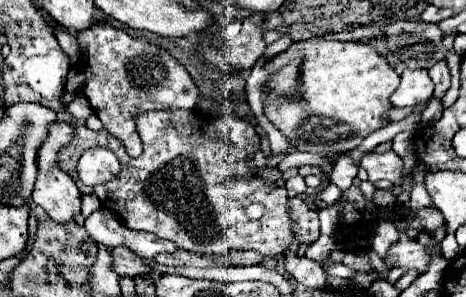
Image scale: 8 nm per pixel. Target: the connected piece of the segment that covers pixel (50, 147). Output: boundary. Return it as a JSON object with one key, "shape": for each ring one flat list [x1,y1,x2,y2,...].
{"shape":[[54,122,48,128,48,136,42,142,40,150,38,150,38,176,36,176,36,184,34,184,34,192,32,192,32,200,42,206,46,210,46,214,58,222,66,222,72,220,78,212,80,212,80,192,74,184,74,180,58,166,58,152,62,148,66,148,70,144,74,136,74,126,68,122]]}

